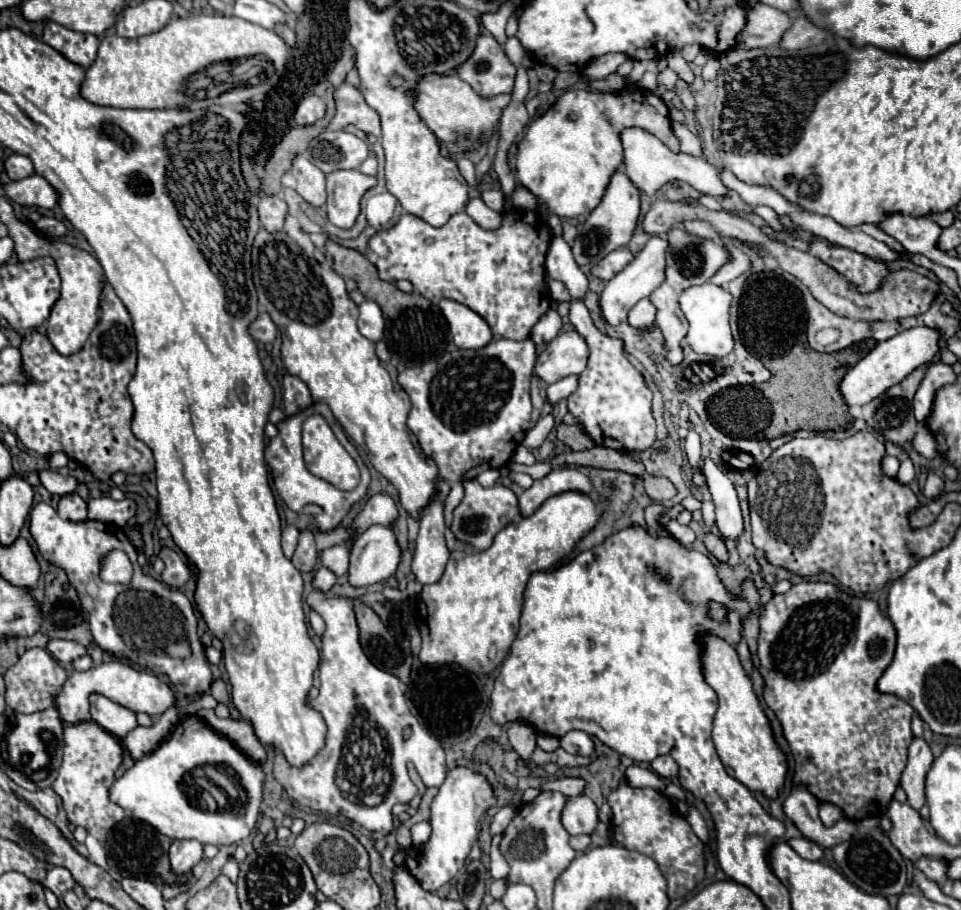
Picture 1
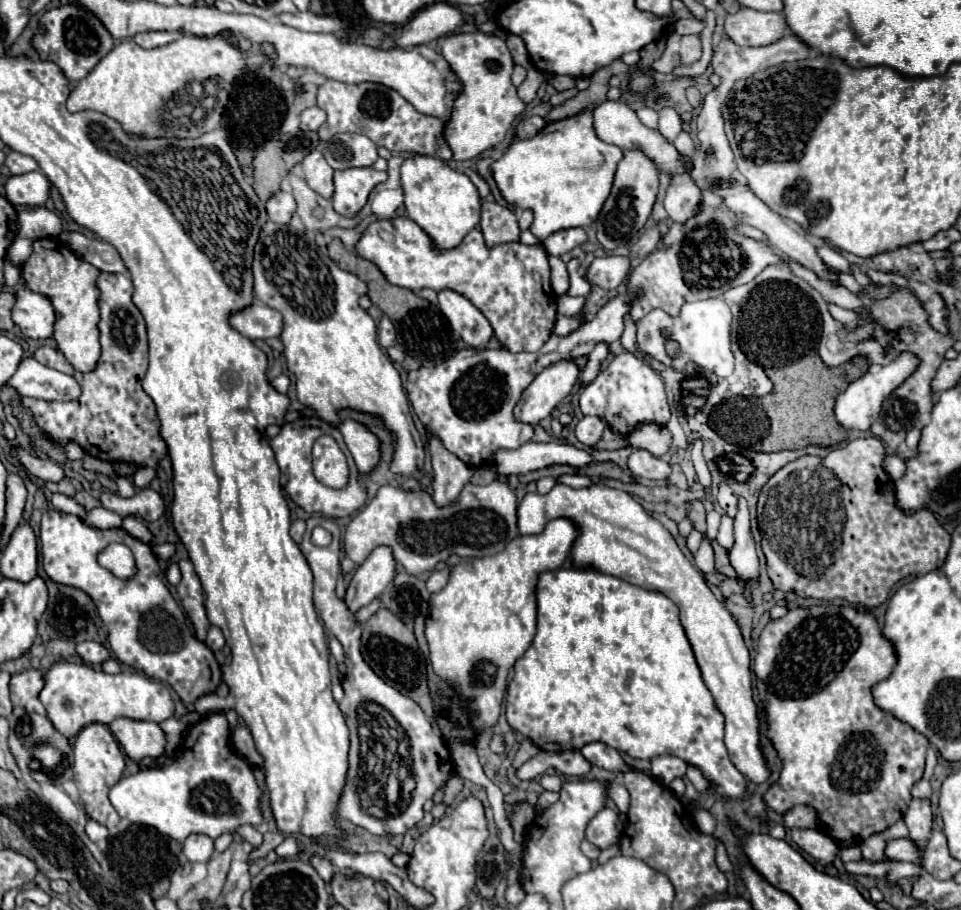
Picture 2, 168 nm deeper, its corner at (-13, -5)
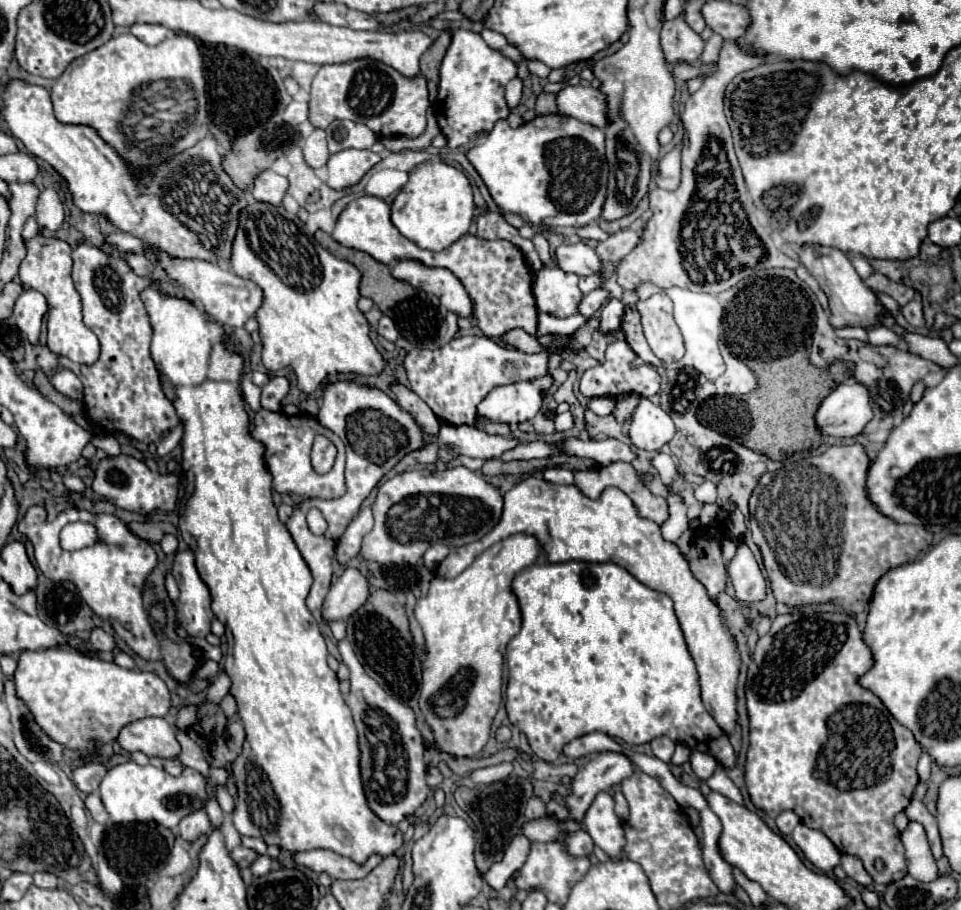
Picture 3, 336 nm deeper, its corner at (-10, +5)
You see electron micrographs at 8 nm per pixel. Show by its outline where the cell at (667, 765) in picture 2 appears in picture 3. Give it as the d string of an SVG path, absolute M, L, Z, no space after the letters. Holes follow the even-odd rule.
M667 736L655 738L655 740L651 740L651 750L653 750L653 756L657 756L659 760L669 764L669 760L671 760L671 756L675 752L675 742L669 740Z

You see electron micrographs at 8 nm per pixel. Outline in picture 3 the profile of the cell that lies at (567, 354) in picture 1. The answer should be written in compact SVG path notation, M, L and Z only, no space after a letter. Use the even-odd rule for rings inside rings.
M545 374L529 382L515 382L509 386L499 386L489 392L489 396L477 406L479 414L507 424L521 424L531 420L543 406L543 396L551 388L553 376Z

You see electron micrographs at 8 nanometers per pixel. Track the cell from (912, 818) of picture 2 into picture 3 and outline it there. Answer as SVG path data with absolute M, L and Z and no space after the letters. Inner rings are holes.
M911 820L909 826L901 832L901 840L905 846L909 874L913 878L917 878L919 882L931 882L935 878L939 878L939 870L937 870L935 858L931 856L925 828L919 822Z

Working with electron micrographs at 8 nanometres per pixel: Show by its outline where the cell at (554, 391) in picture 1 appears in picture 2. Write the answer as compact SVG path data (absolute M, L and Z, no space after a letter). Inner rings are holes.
M600 342L600 344L596 344L596 348L590 352L588 362L586 362L586 368L584 368L582 376L580 376L580 382L582 382L584 386L588 386L588 384L598 376L600 364L602 364L604 358L608 358L608 344L606 344L606 342Z

